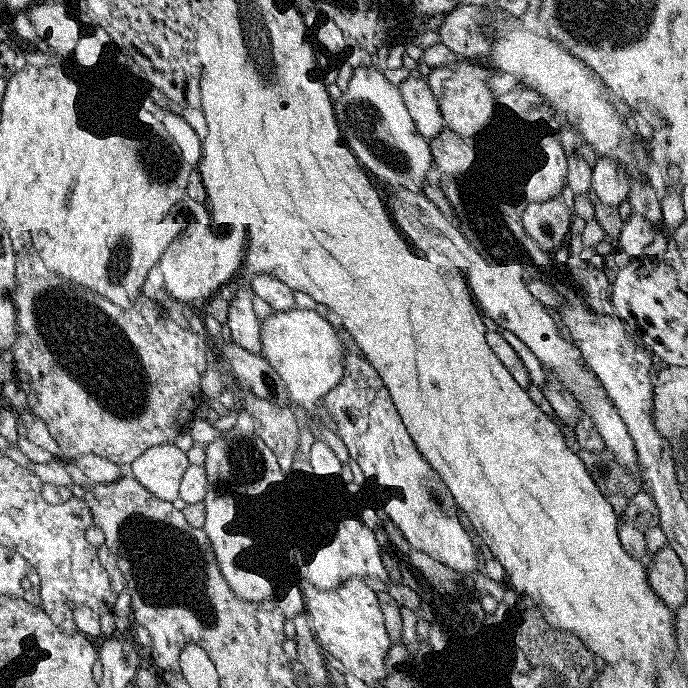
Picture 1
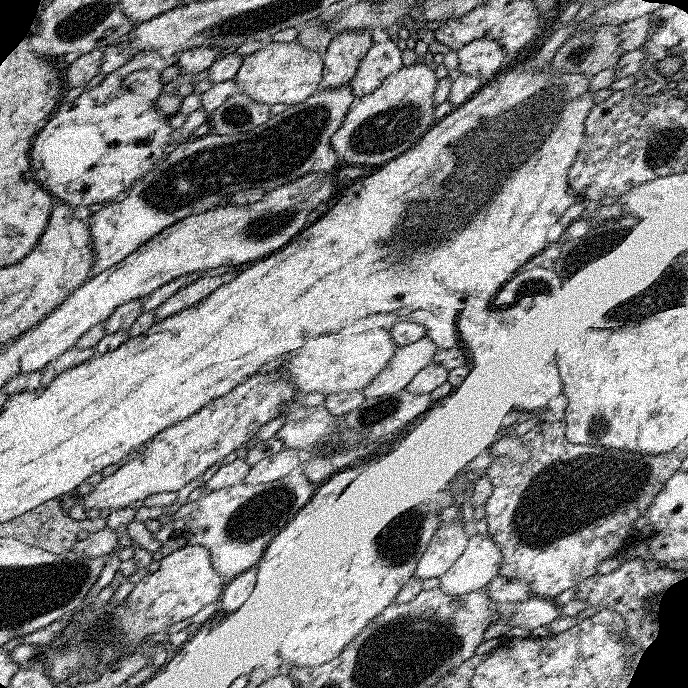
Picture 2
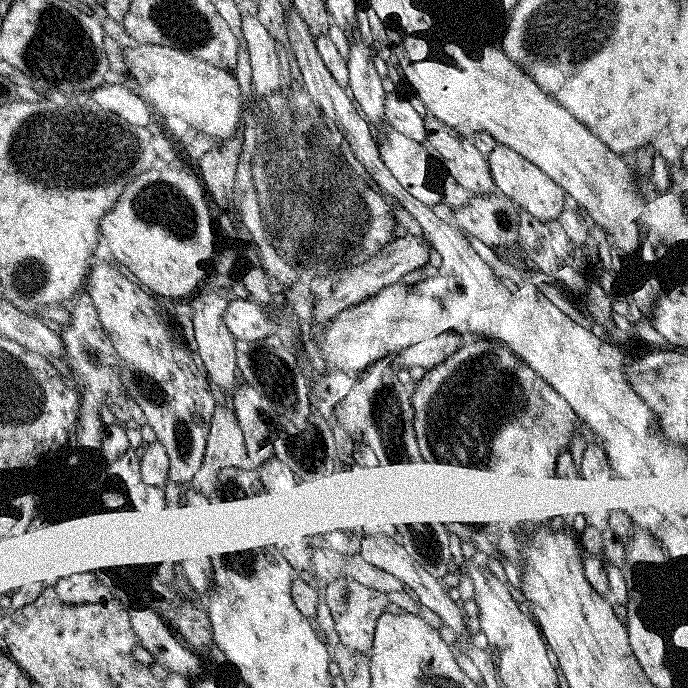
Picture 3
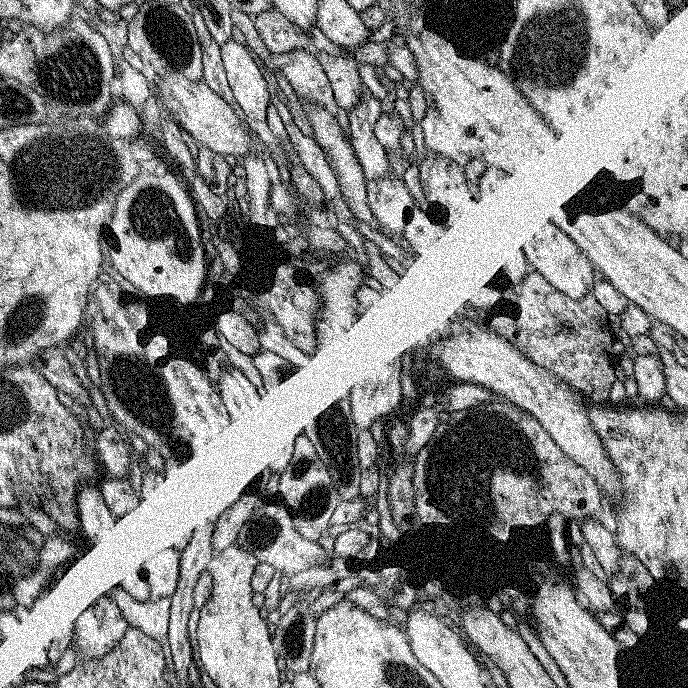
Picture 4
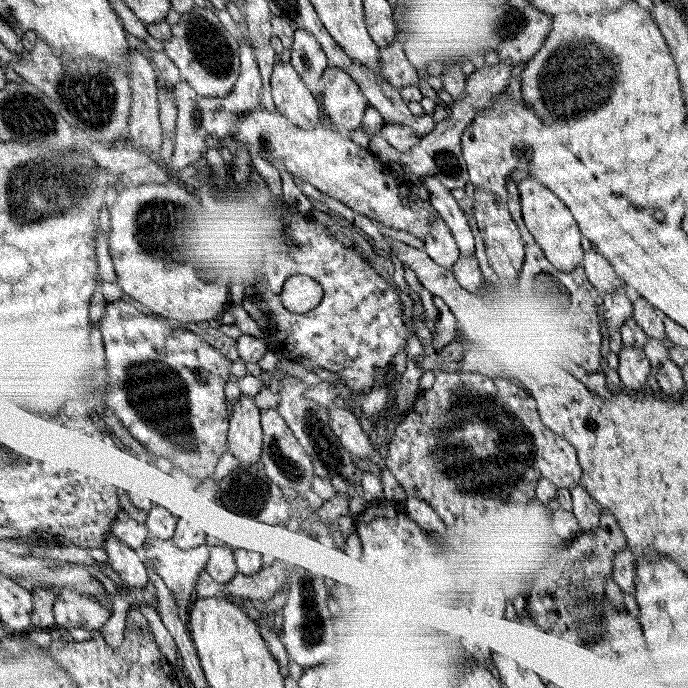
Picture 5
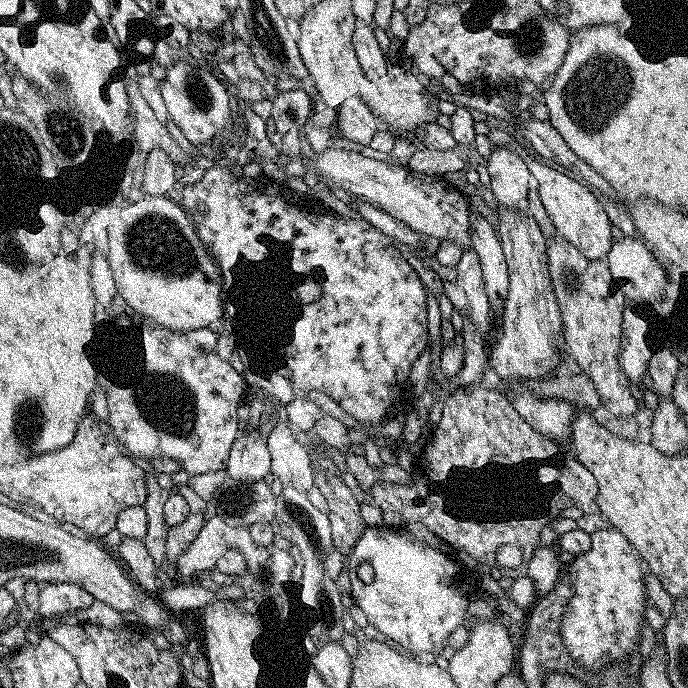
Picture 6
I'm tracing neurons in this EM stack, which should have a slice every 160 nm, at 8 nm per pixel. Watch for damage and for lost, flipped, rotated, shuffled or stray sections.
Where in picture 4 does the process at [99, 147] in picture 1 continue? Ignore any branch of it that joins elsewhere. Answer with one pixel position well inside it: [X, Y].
[36, 198]

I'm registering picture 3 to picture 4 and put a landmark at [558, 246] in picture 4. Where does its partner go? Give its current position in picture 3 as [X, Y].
[534, 184]

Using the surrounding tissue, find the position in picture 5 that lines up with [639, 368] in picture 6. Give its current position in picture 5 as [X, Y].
[611, 357]

